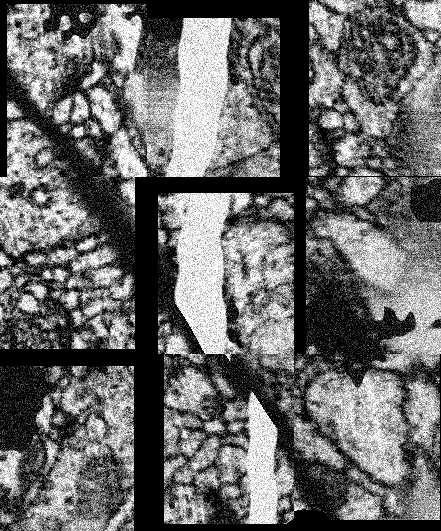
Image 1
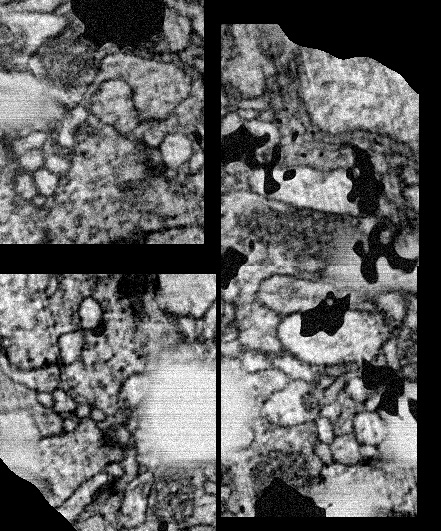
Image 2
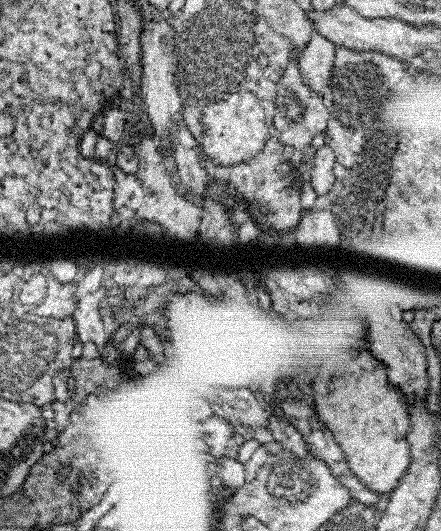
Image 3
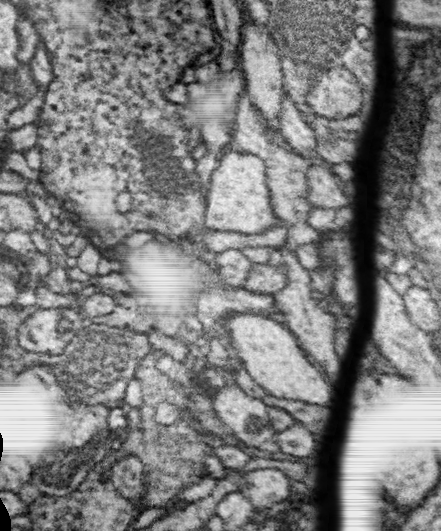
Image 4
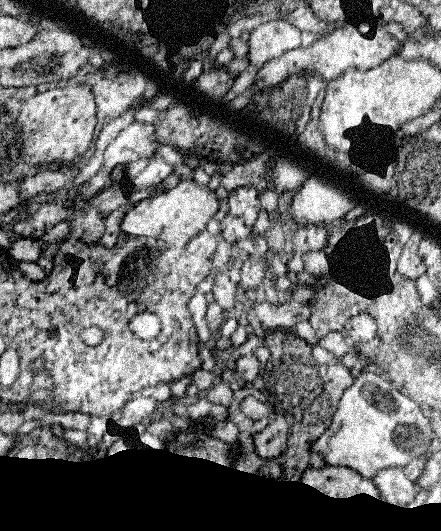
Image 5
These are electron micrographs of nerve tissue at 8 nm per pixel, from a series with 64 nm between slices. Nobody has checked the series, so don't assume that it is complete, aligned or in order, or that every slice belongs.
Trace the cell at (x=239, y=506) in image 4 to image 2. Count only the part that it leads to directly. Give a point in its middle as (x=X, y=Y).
(x=346, y=449)

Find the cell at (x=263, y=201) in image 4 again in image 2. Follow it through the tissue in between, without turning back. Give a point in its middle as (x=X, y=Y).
(x=189, y=286)

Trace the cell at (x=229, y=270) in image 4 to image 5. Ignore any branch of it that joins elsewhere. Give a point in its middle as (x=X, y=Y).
(x=233, y=230)

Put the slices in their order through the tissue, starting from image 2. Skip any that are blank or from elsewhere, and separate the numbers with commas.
2, 1, 5, 3, 4

